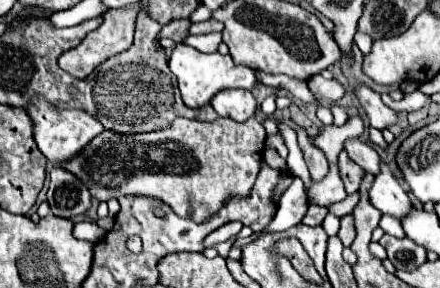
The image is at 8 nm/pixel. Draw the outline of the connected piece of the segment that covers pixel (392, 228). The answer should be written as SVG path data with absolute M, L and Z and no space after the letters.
M382 216L382 218L380 218L380 228L382 228L386 234L396 236L396 238L404 238L404 236L406 236L404 230L402 230L402 224L400 224L396 218L392 218L392 216Z

